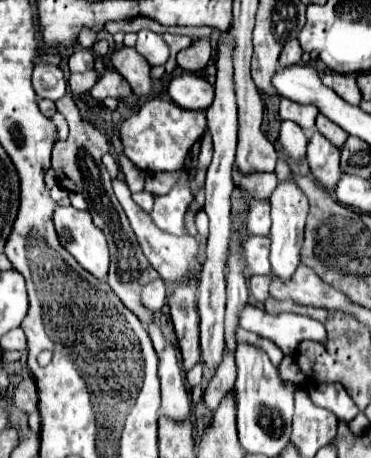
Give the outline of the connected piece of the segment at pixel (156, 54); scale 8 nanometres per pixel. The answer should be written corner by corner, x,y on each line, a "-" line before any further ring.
143,29
137,33
137,45
135,49
149,61
149,65
161,65
167,61
169,57
169,47
163,43
163,37
149,31
149,29

